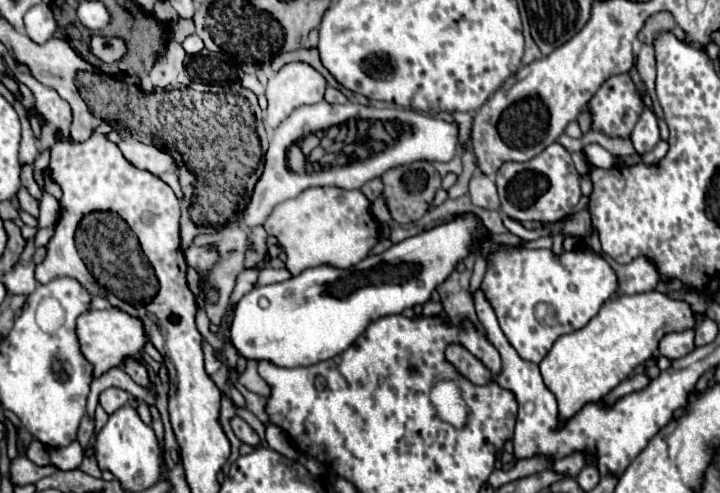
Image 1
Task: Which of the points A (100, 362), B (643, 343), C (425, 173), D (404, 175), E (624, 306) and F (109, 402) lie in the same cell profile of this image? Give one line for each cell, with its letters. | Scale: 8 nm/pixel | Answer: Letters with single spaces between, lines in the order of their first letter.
A
B E
C D
F

